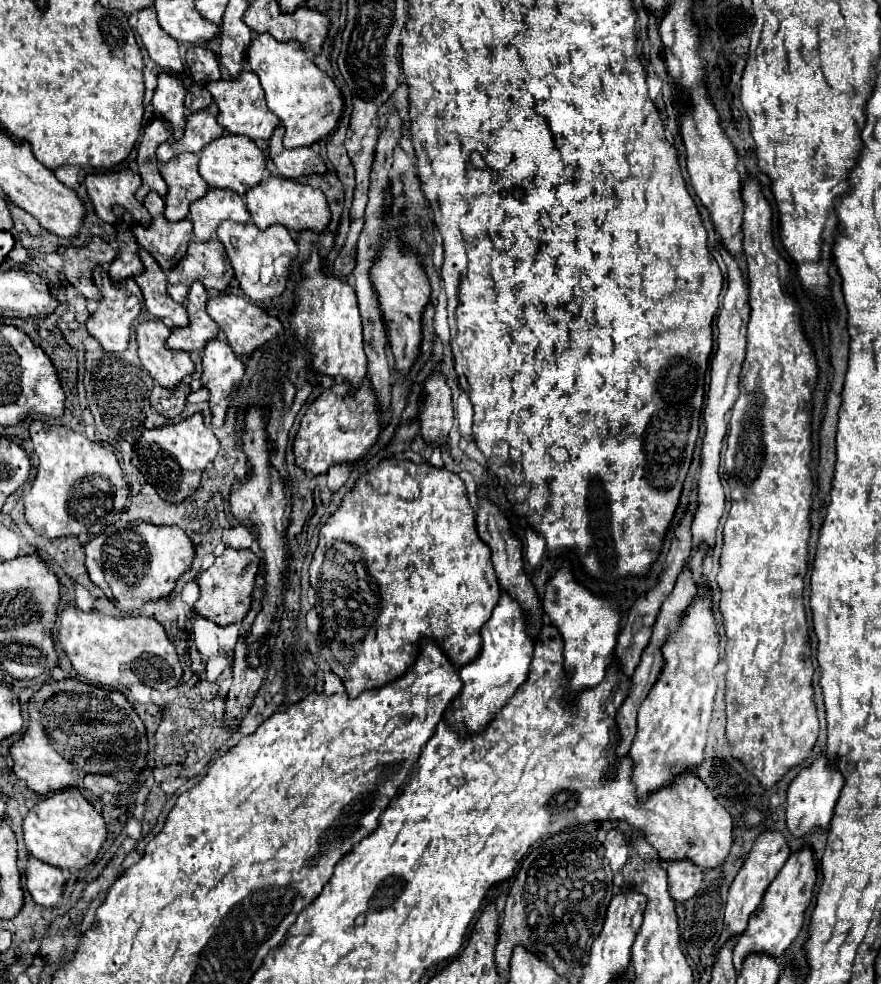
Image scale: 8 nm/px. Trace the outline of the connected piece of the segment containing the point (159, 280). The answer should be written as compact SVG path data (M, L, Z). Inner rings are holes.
M140 248L138 250L140 260L144 264L144 272L136 274L134 280L138 282L142 294L144 294L144 308L160 318L160 320L170 320L174 326L186 326L188 324L188 314L186 308L166 294L166 274L164 270L152 260L152 256Z

